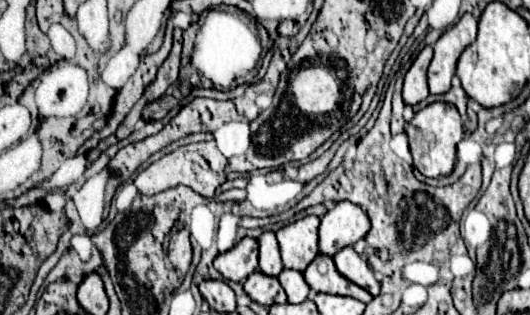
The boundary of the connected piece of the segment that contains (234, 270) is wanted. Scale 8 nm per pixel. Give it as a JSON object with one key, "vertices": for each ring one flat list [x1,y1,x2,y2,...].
{"vertices":[[244,237,234,249,218,255,214,267,224,281,244,283,258,269,258,241]]}

